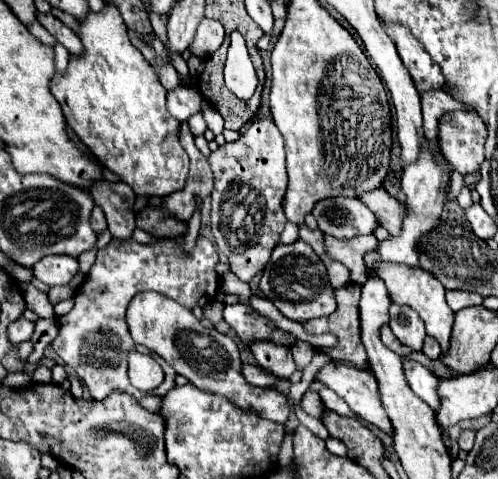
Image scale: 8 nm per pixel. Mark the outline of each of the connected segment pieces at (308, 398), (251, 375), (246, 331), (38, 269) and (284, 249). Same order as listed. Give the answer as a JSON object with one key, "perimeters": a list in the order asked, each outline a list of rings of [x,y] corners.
{"perimeters":[[[[308,389],[302,397],[301,407],[312,417],[320,419],[325,406],[318,392]]],[[[244,363],[242,365],[242,375],[248,383],[252,385],[258,385],[258,387],[274,387],[276,385],[276,377],[262,371],[262,367],[256,367],[256,365],[248,365]]],[[[240,303],[224,307],[224,321],[238,333],[244,343],[250,343],[252,339],[270,339],[270,329],[274,327],[268,317],[262,317]]],[[[44,257],[34,267],[34,277],[46,285],[68,285],[78,273],[78,261],[72,257]]],[[[298,239],[292,245],[276,245],[272,251],[272,257],[268,265],[262,271],[260,279],[260,291],[264,297],[268,297],[282,315],[286,315],[292,321],[304,323],[308,319],[330,315],[336,309],[334,301],[334,289],[330,287],[326,267],[322,259],[314,253],[314,249]]]]}

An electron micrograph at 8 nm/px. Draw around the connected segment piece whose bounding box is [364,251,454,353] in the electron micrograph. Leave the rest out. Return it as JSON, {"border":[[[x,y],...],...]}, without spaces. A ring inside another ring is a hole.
{"border":[[[374,251],[366,253],[364,257],[364,263],[368,267],[368,271],[376,271],[380,273],[380,277],[384,279],[386,287],[388,287],[388,293],[392,297],[394,303],[398,305],[410,305],[414,311],[418,311],[418,315],[422,317],[422,321],[426,323],[426,333],[430,337],[434,337],[442,351],[448,353],[450,349],[450,333],[452,333],[452,323],[454,323],[454,311],[448,307],[444,295],[446,295],[446,289],[444,285],[438,281],[438,277],[432,277],[432,273],[416,267],[406,267],[406,265],[394,265],[394,263],[382,263]]]}

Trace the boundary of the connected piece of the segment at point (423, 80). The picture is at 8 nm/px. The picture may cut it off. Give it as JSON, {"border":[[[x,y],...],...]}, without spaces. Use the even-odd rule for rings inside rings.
{"border":[[[382,23],[382,27],[386,29],[386,33],[396,43],[398,55],[404,61],[406,69],[410,71],[416,89],[420,93],[430,91],[430,89],[442,89],[444,87],[444,77],[440,73],[440,67],[424,51],[424,47],[418,43],[418,39],[408,29],[404,29],[400,25]]]}

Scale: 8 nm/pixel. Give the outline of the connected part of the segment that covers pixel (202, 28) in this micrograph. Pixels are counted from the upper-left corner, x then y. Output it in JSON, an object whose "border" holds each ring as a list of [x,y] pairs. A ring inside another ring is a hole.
{"border":[[[202,19],[200,25],[198,25],[198,31],[196,31],[196,37],[190,45],[190,51],[192,55],[196,57],[210,57],[224,41],[224,27],[220,21],[216,19]]]}

